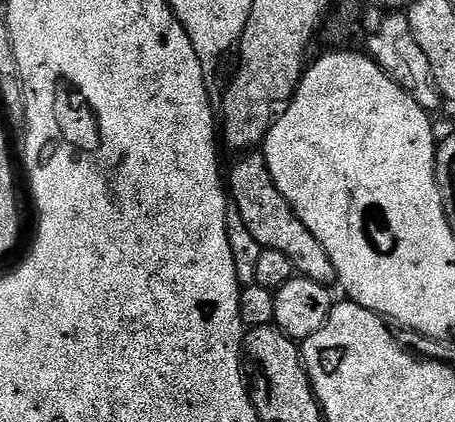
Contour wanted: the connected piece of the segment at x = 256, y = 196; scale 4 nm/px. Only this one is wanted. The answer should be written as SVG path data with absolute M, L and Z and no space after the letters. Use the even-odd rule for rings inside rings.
M252 151L245 157L248 158L233 167L232 174L227 174L226 185L230 190L231 204L242 215L242 223L246 223L250 235L254 235L254 239L258 239L261 249L282 251L282 255L286 255L286 259L290 259L293 270L299 276L314 279L314 283L322 283L329 287L335 286L337 284L336 272L334 271L334 263L330 263L330 255L326 255L326 251L322 251L322 243L318 243L318 239L314 239L314 235L310 235L310 231L306 231L302 219L298 219L298 215L294 215L290 203L286 203L282 191L278 191L278 187L270 175L270 167L266 163L263 152Z

